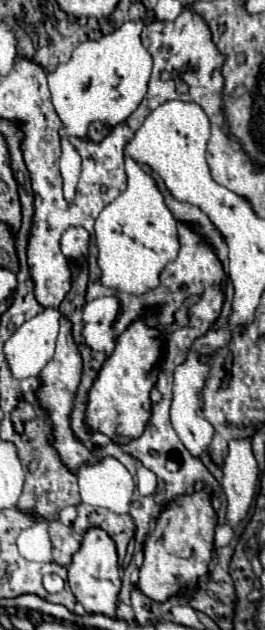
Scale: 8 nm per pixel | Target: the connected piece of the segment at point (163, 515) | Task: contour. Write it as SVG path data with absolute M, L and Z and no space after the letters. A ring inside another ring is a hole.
M197 490L173 498L157 516L153 532L145 540L145 560L139 568L139 588L145 596L163 602L179 588L195 588L197 578L207 574L213 552L213 532L217 514L211 506L211 494Z

